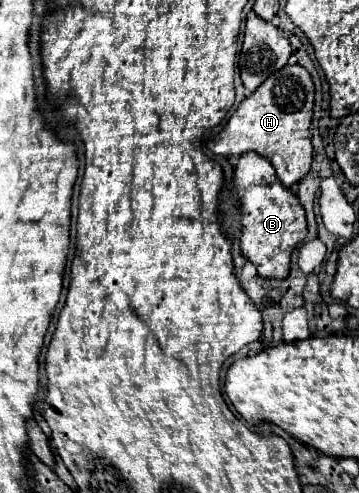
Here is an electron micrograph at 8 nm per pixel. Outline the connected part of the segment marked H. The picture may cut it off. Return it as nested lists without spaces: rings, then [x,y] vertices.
[[[287,64],[239,104],[223,130],[215,136],[213,152],[221,156],[241,156],[253,150],[273,164],[283,186],[289,188],[297,184],[309,172],[313,160],[313,144],[309,138],[313,100],[315,88],[309,72],[299,64]]]

